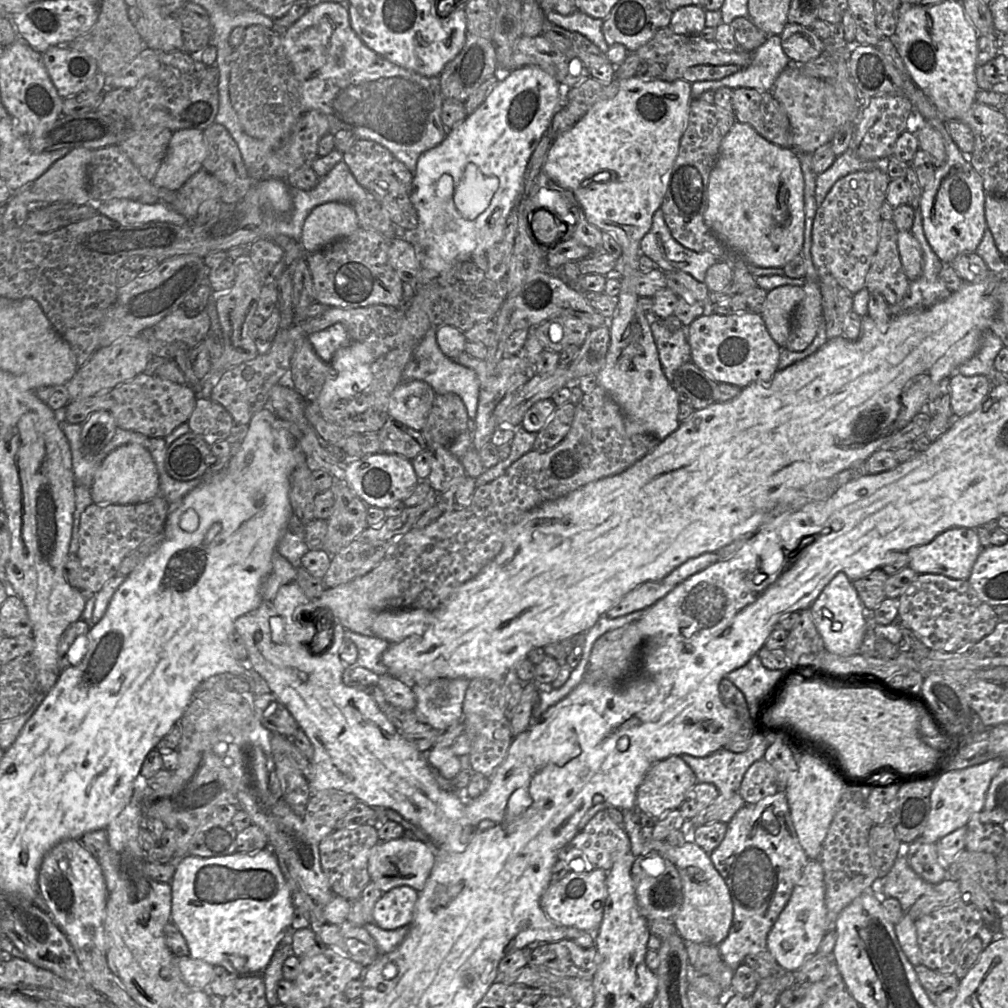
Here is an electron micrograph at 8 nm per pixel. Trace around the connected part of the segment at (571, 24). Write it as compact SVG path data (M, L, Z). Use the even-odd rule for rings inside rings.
M579 10L570 15L561 15L556 11L551 11L545 15L545 18L561 28L582 34L602 52L607 53L609 45L602 32L602 19L593 18Z

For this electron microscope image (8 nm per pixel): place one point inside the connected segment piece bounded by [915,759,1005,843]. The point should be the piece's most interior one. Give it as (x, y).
(958, 794)

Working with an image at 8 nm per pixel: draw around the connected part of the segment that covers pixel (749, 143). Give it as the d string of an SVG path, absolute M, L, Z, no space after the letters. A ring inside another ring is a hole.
M735 122L723 138L708 181L704 222L723 246L750 265L782 268L801 254L804 244L804 179L793 149L770 143L750 125Z

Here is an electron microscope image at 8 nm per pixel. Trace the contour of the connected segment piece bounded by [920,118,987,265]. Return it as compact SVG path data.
M940 118L920 119L928 122L940 133L946 161L935 170L933 180L923 189L920 198L920 213L923 231L932 250L944 265L964 252L975 252L987 228L985 219L986 192L982 179L971 165L970 157L964 155L948 134L946 122Z

